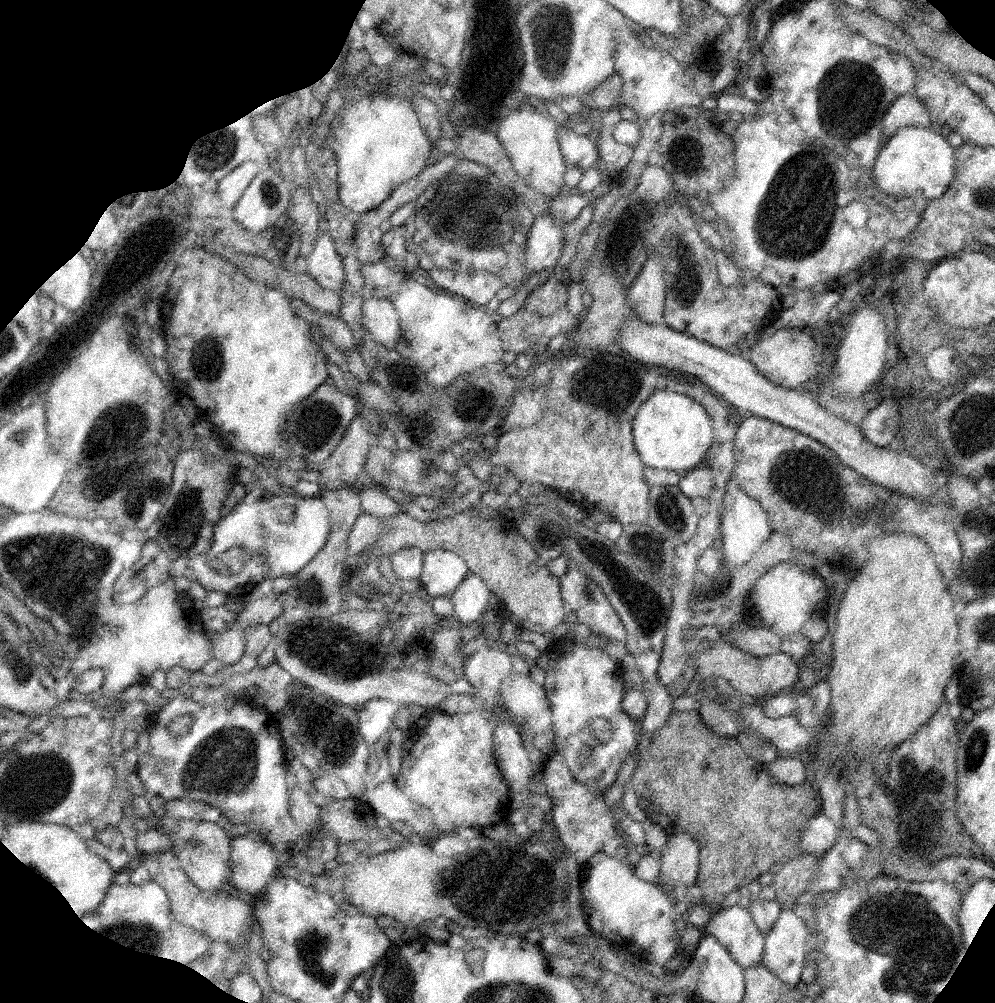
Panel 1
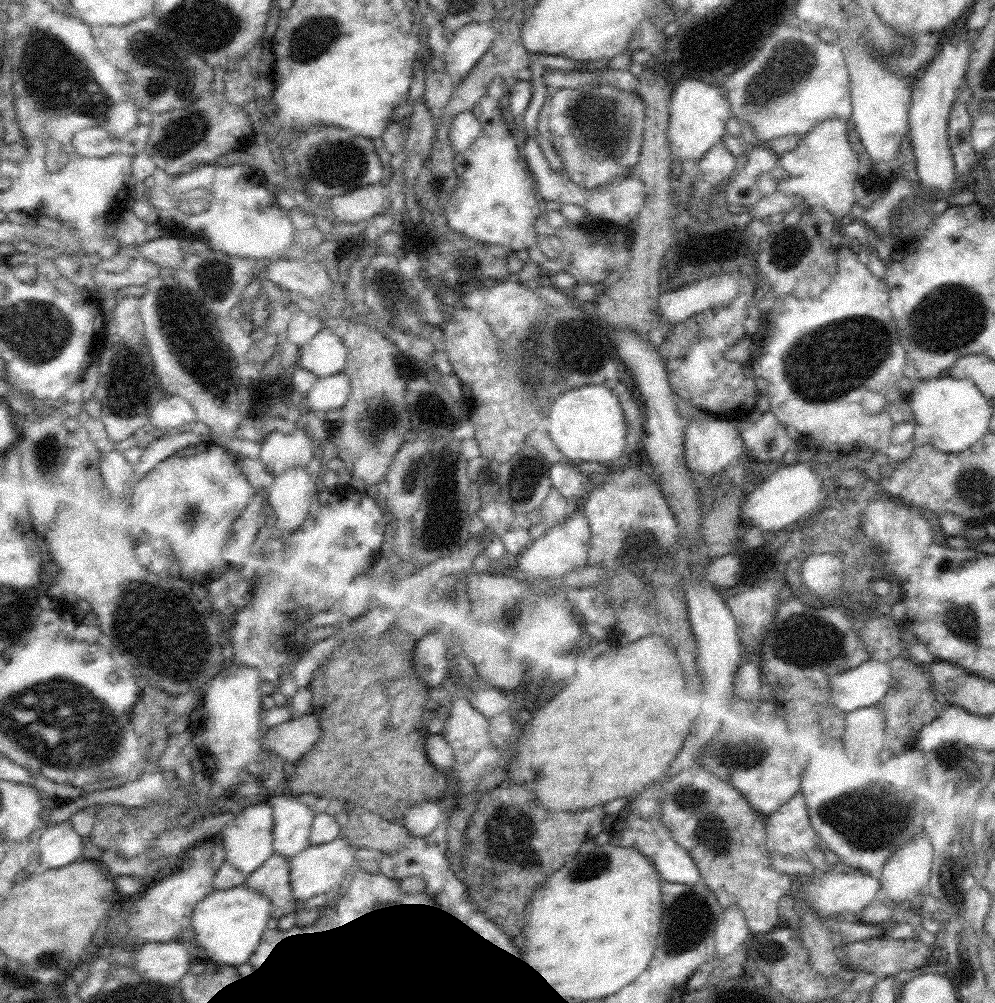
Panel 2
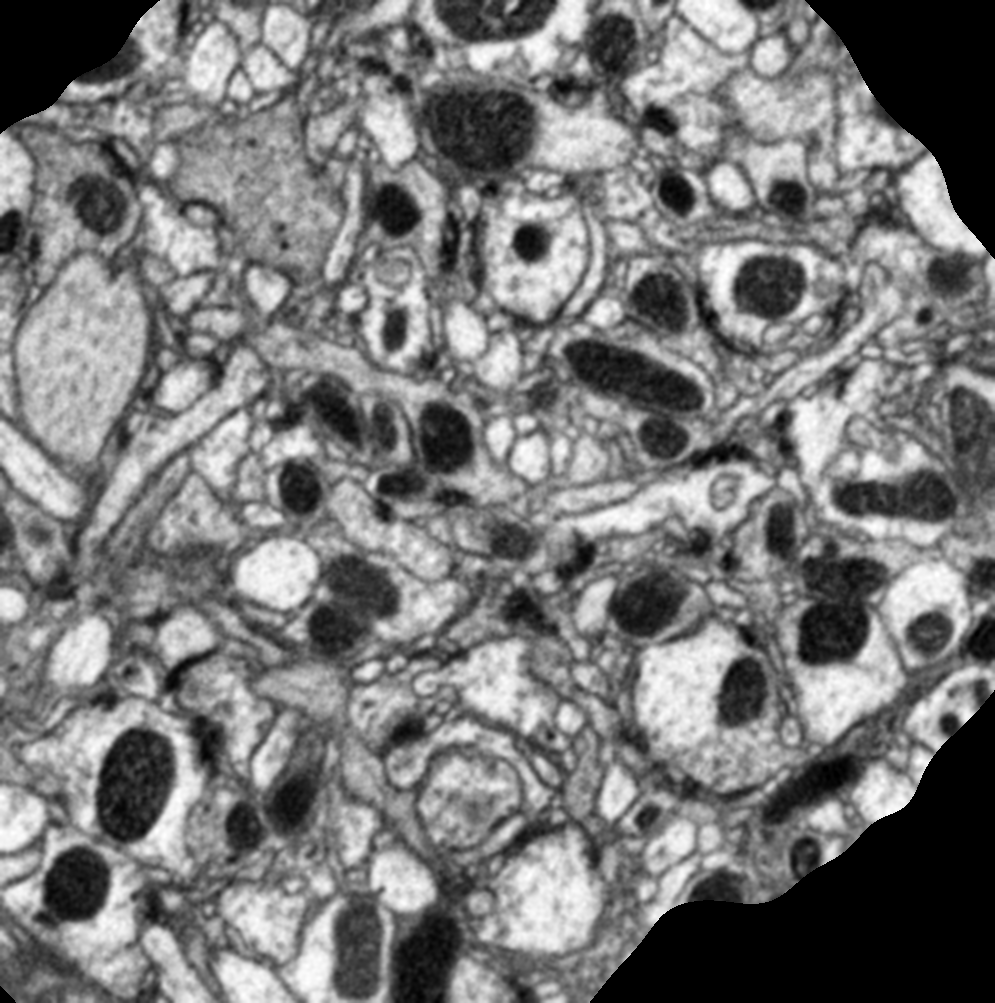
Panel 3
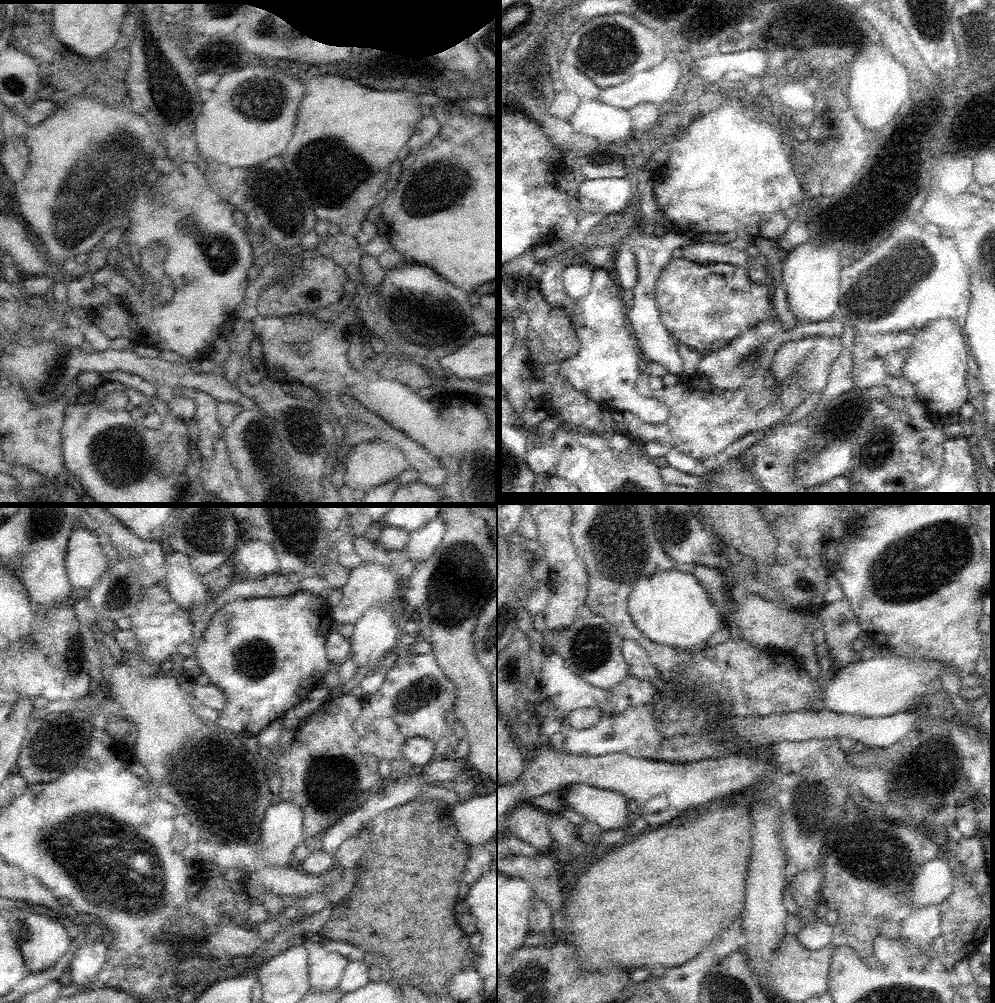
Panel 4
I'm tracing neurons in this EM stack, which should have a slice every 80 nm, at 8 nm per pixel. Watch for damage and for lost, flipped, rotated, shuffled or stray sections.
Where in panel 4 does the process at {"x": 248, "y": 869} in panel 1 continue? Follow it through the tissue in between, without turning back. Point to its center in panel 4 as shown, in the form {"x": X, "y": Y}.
{"x": 87, "y": 557}

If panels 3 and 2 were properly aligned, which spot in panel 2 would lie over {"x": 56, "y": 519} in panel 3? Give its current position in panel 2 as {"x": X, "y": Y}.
{"x": 726, "y": 611}

